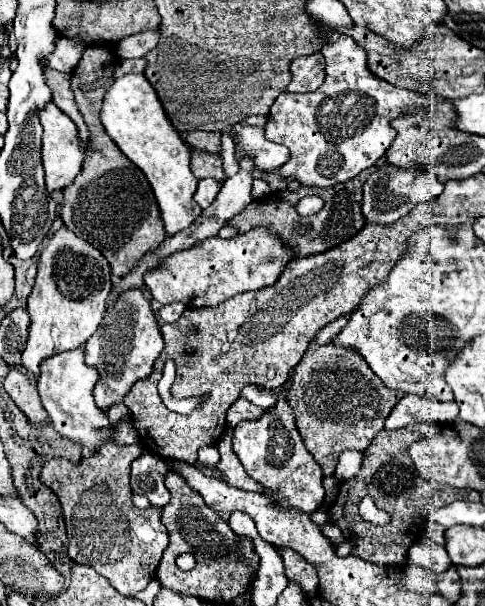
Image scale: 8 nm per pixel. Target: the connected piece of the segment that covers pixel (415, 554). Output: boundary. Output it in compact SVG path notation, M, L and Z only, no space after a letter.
M421 539L409 549L409 561L427 567L433 573L447 571L451 567L451 559L447 557L447 551L443 545L433 543L431 539Z

